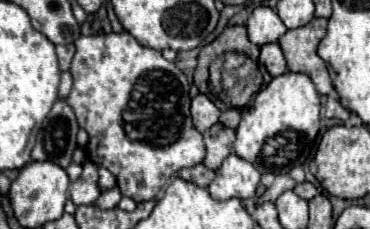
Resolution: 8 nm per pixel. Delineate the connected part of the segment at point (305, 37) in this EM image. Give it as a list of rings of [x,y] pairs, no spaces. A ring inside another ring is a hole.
[[[312,19],[308,25],[286,31],[278,45],[284,51],[288,69],[294,73],[304,73],[316,85],[318,95],[328,95],[334,87],[324,61],[316,55],[316,47],[326,33],[326,19]]]

